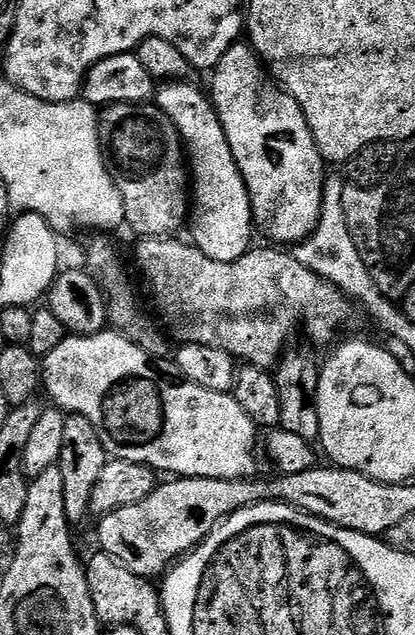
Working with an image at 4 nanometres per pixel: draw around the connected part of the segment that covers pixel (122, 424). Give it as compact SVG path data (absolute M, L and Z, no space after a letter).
M106 330L96 332L90 336L74 336L66 335L63 342L59 342L59 346L55 346L55 350L51 350L51 354L47 354L41 360L41 383L43 392L50 396L52 403L56 405L60 411L74 416L82 416L87 418L87 422L91 422L91 426L95 426L95 430L99 432L99 442L103 442L103 450L106 457L114 460L126 460L127 462L135 462L136 464L145 464L148 468L152 468L158 474L170 472L168 475L173 478L196 478L199 480L248 480L256 477L257 472L257 448L259 452L259 429L257 423L247 414L247 410L243 410L243 406L239 406L236 395L227 392L216 392L215 390L203 390L203 386L195 386L191 381L175 374L172 367L165 365L164 359L158 358L145 352L130 340L124 332L120 330Z

